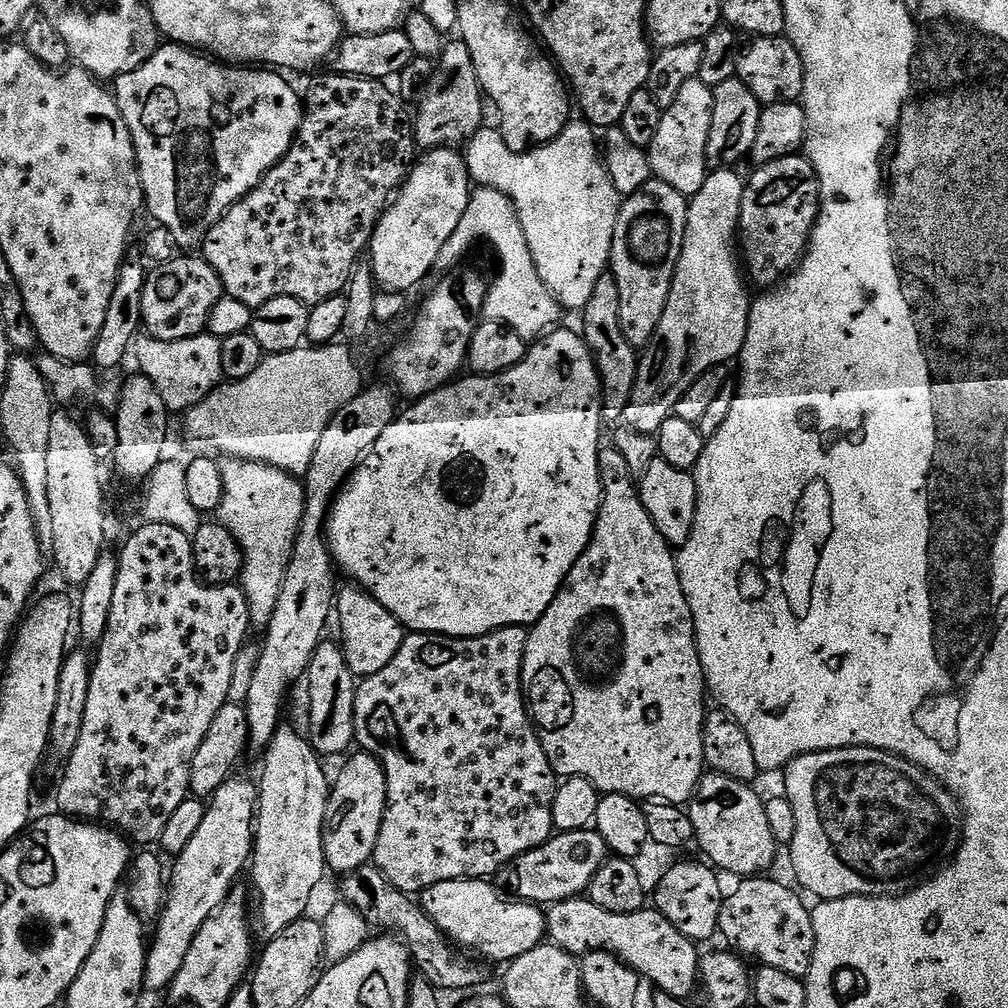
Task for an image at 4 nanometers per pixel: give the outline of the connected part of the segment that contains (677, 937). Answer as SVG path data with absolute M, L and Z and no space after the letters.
M577 898L575 900L563 900L551 905L547 909L546 919L548 922L547 935L551 943L556 947L566 950L577 958L583 958L589 950L594 952L610 952L617 956L623 964L628 964L645 981L653 984L653 989L670 994L674 998L682 1001L689 999L688 995L698 988L698 973L700 970L701 953L696 952L697 945L686 934L674 930L670 922L655 907L645 906L641 912L634 914L610 914L602 910L593 900L587 898Z

